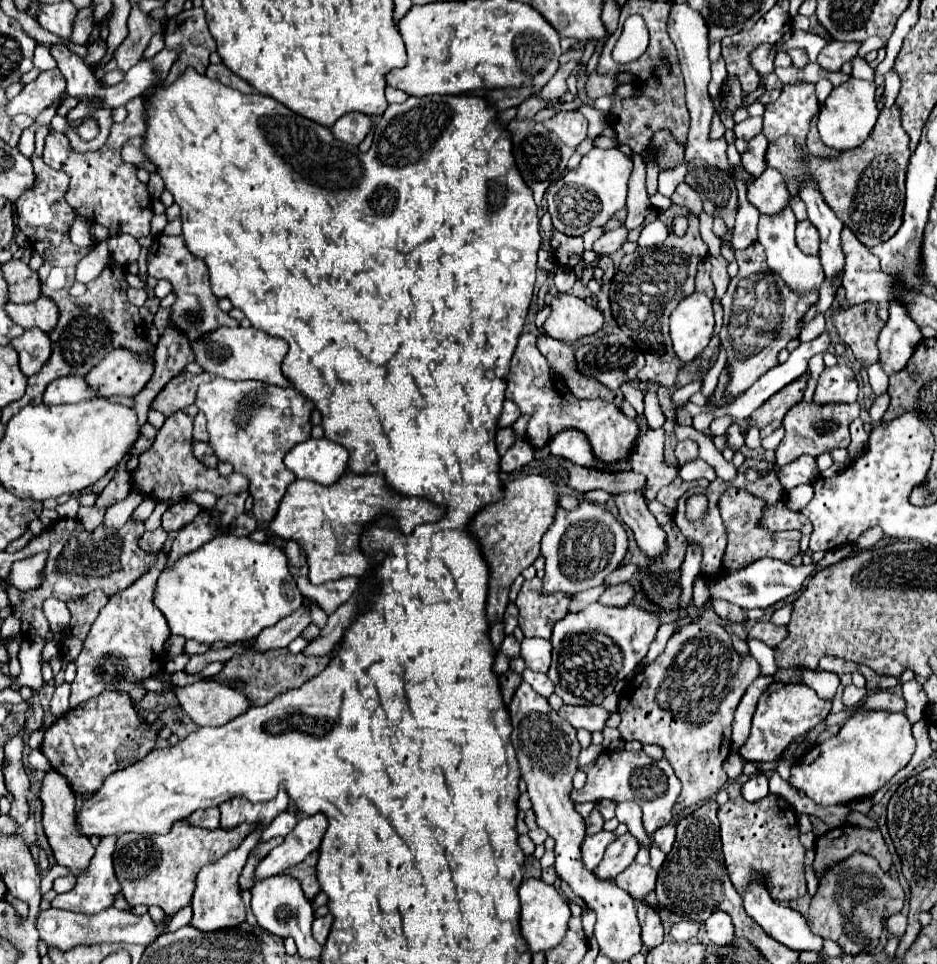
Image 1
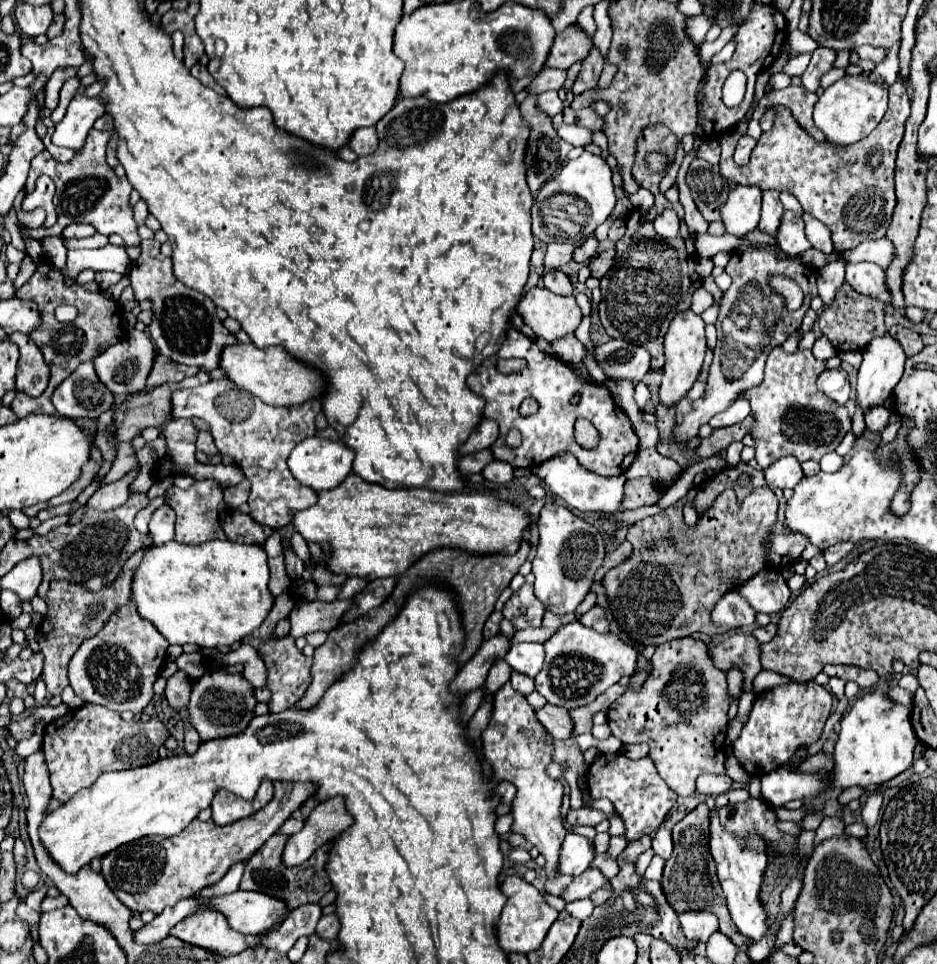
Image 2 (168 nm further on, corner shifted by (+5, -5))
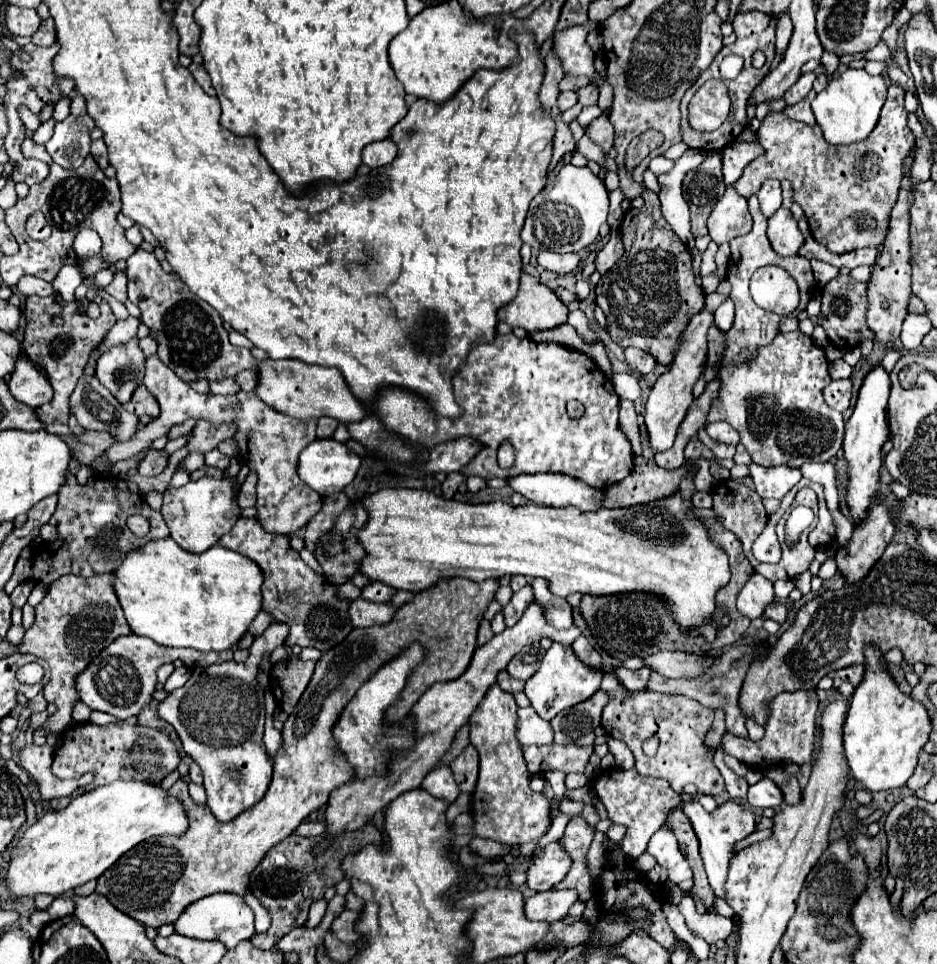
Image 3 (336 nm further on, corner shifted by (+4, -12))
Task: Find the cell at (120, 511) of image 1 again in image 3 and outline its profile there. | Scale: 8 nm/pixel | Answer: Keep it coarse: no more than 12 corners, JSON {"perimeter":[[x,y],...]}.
{"perimeter":[[149,450],[139,462],[141,476],[165,470],[169,454]]}

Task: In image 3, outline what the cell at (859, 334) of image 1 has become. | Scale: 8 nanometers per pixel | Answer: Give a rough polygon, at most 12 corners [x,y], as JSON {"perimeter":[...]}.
{"perimeter":[[837,276],[821,292],[819,324],[851,350],[875,338],[867,284]]}

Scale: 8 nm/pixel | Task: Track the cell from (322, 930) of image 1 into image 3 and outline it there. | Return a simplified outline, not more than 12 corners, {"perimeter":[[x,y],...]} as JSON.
{"perimeter":[[343,910],[331,924],[341,942],[357,942],[357,912]]}

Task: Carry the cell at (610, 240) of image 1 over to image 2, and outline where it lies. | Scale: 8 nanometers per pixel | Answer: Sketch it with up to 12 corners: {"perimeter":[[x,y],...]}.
{"perimeter":[[588,237],[574,249],[572,261],[586,263],[596,255],[598,241]]}

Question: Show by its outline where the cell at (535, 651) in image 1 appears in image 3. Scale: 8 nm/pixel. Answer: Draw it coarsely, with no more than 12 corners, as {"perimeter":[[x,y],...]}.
{"perimeter":[[539,644],[525,648],[509,662],[513,678],[529,680],[541,666]]}

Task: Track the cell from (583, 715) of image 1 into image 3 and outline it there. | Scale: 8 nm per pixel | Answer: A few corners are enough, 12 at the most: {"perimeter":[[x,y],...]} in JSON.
{"perimeter":[[519,708],[523,746],[553,744],[551,722]]}

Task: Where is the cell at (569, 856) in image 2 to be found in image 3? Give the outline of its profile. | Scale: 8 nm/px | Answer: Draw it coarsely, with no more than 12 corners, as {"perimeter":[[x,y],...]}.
{"perimeter":[[551,842],[527,872],[527,886],[545,892],[559,884],[573,860]]}

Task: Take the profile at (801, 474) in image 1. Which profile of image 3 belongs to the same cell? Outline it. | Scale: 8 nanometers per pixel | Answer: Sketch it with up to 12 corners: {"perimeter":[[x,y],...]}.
{"perimeter":[[791,466],[749,472],[761,498],[783,498],[801,480]]}

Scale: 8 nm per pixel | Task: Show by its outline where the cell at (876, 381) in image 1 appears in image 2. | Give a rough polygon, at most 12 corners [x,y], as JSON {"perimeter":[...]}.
{"perimeter":[[886,407],[866,413],[866,429],[880,435],[890,419]]}

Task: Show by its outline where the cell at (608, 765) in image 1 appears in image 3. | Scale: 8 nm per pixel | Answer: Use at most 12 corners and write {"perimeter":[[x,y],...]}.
{"perimeter":[[635,768],[593,780],[625,854],[645,852],[681,796]]}

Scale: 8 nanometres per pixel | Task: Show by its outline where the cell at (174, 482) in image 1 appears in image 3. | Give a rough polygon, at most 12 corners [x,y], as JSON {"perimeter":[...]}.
{"perimeter":[[201,420],[189,432],[185,448],[205,454],[233,428],[217,428]]}

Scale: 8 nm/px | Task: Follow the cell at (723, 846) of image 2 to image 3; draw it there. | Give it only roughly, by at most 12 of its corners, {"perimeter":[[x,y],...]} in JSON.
{"perimeter":[[727,800],[713,812],[681,804],[697,832],[711,888],[725,898],[735,844],[755,815]]}

